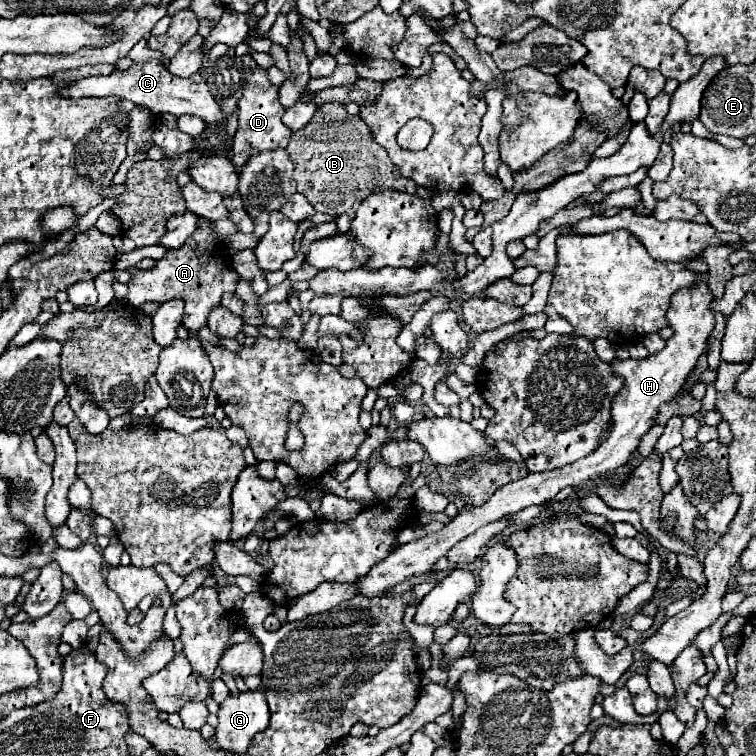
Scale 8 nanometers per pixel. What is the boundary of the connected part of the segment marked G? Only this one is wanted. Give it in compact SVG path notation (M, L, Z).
M264 688L242 692L238 698L228 696L218 710L218 726L214 744L232 754L246 754L252 738L268 728L270 710L264 698Z

